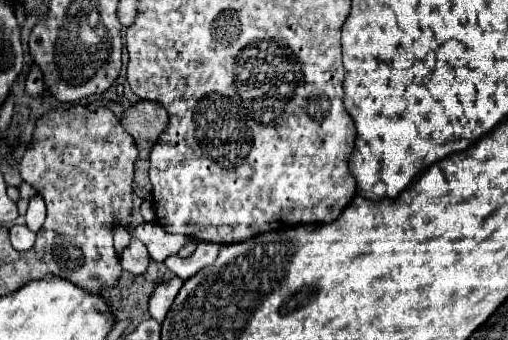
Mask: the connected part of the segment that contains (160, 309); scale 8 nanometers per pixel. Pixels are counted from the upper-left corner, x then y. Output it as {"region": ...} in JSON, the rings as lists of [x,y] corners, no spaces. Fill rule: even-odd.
{"region":[[[171,277],[171,279],[163,281],[163,283],[155,289],[155,293],[153,293],[151,299],[149,299],[149,313],[151,313],[151,317],[153,317],[155,321],[161,323],[161,321],[165,319],[165,315],[167,315],[169,307],[173,305],[177,293],[181,291],[183,283],[185,283],[185,281],[179,279],[179,277]]]}

